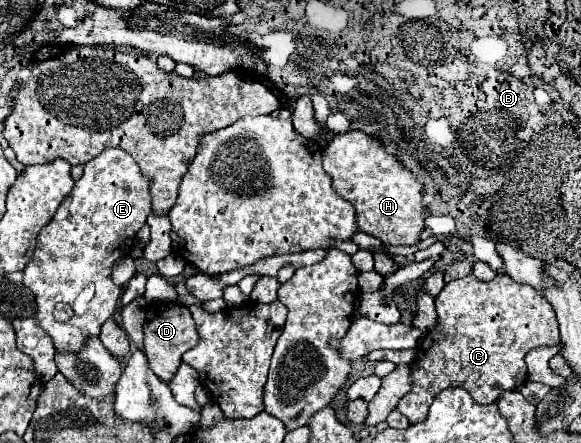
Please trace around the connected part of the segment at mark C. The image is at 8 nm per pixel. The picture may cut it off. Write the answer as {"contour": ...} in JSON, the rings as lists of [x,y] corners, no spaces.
{"contour":[[[473,274],[445,284],[441,294],[435,298],[437,308],[437,326],[425,334],[425,340],[417,346],[419,368],[413,366],[413,390],[405,394],[397,410],[409,418],[411,424],[419,424],[427,418],[429,406],[441,388],[461,386],[465,388],[475,402],[493,404],[501,392],[519,388],[527,382],[525,354],[537,346],[559,344],[559,324],[555,312],[547,300],[533,290],[529,284],[519,284],[507,274],[497,274],[491,282],[481,282]]]}

